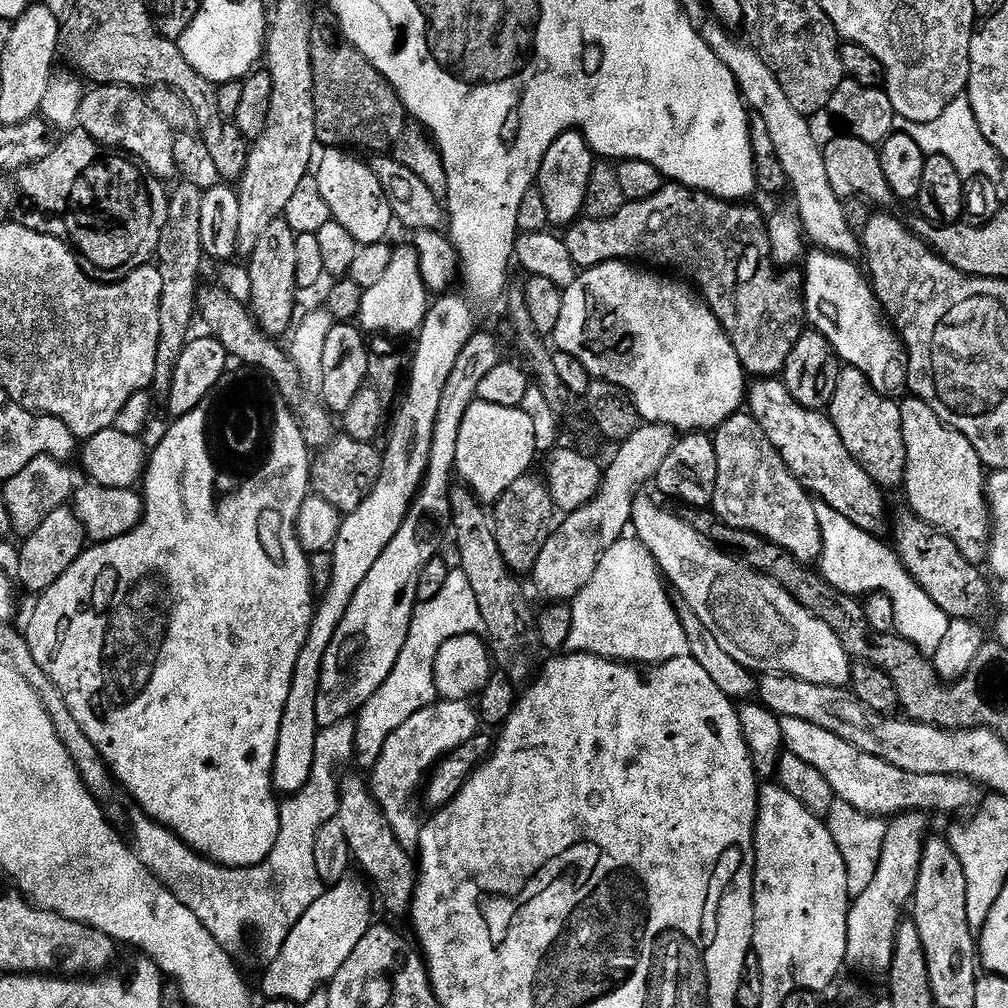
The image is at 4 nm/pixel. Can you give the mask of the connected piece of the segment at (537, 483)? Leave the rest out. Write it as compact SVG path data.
M525 474L518 478L494 502L491 513L498 550L509 571L513 574L531 573L534 562L538 562L538 554L554 528L554 513L552 495L548 492L548 485L539 475Z

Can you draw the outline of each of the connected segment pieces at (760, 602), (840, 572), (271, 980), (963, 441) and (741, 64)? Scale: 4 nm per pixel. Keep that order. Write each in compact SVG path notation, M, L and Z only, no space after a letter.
M636 494L632 497L630 528L635 539L639 540L642 546L646 546L646 550L650 550L665 581L673 589L676 587L680 591L679 599L685 600L690 610L694 610L694 614L702 618L706 630L714 634L718 646L722 646L722 650L726 650L726 654L730 654L734 662L749 670L755 669L760 674L783 674L822 686L843 688L851 681L853 661L842 642L838 642L838 634L834 634L834 630L830 630L826 622L814 618L814 614L798 606L798 602L794 602L794 598L790 598L790 594L786 594L782 586L758 574L754 569L747 568L727 552L702 538L702 534L698 534L698 530L694 530L687 519L679 520L674 513L663 512L650 497L644 495Z
M816 502L814 514L818 514L822 536L818 571L824 580L848 596L864 598L871 593L888 596L894 606L895 631L898 635L925 654L935 652L946 634L950 617L934 606L934 598L930 598L930 594L926 594L926 590L914 582L895 551L887 543L884 545L879 535L854 526L850 518L842 518L842 514L838 514L838 510L830 510L830 506Z
M346 878L341 884L325 887L318 902L314 902L314 906L308 911L308 915L298 918L280 953L267 961L268 969L260 980L265 1001L289 1000L303 1006L313 994L332 981L342 962L350 958L354 946L358 946L368 929L373 927L374 906L369 893L363 883L360 885L352 879Z
M907 399L899 401L906 448L902 491L908 495L907 507L919 520L946 534L970 563L979 565L988 555L988 539L992 536L984 464L972 443L958 430L943 424L926 402Z
M709 22L702 28L704 40L714 50L714 54L732 72L736 79L736 87L744 98L745 105L760 119L770 134L770 142L774 142L776 161L786 170L788 188L796 199L794 211L800 217L800 224L804 227L804 235L812 240L817 249L832 252L835 256L845 258L855 257L858 252L858 238L846 226L845 217L842 215L844 200L830 186L830 178L826 178L826 164L821 145L816 145L812 137L812 128L807 119L800 115L794 106L782 94L782 86L774 78L774 74L764 65L762 58L756 53L755 48L747 43L739 44L729 29L717 22Z

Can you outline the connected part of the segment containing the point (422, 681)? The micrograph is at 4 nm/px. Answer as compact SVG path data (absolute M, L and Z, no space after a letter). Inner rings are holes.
M453 570L425 604L420 602L413 607L410 630L406 634L406 646L402 646L402 654L398 654L394 670L390 670L386 682L382 682L376 693L360 707L355 717L355 763L360 763L365 770L371 770L378 762L386 738L411 715L438 700L432 667L442 642L450 642L450 638L459 636L480 634L483 631L482 610L478 610L478 598L474 598L474 589L464 572Z

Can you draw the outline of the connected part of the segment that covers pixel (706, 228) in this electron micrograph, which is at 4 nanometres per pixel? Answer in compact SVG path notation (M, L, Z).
M668 182L652 197L625 202L613 217L577 220L562 239L580 270L607 260L643 262L656 270L677 268L689 276L684 278L691 281L724 327L745 373L752 378L776 378L783 373L794 342L806 328L802 280L792 270L778 274L770 259L765 217L750 205L719 200Z

